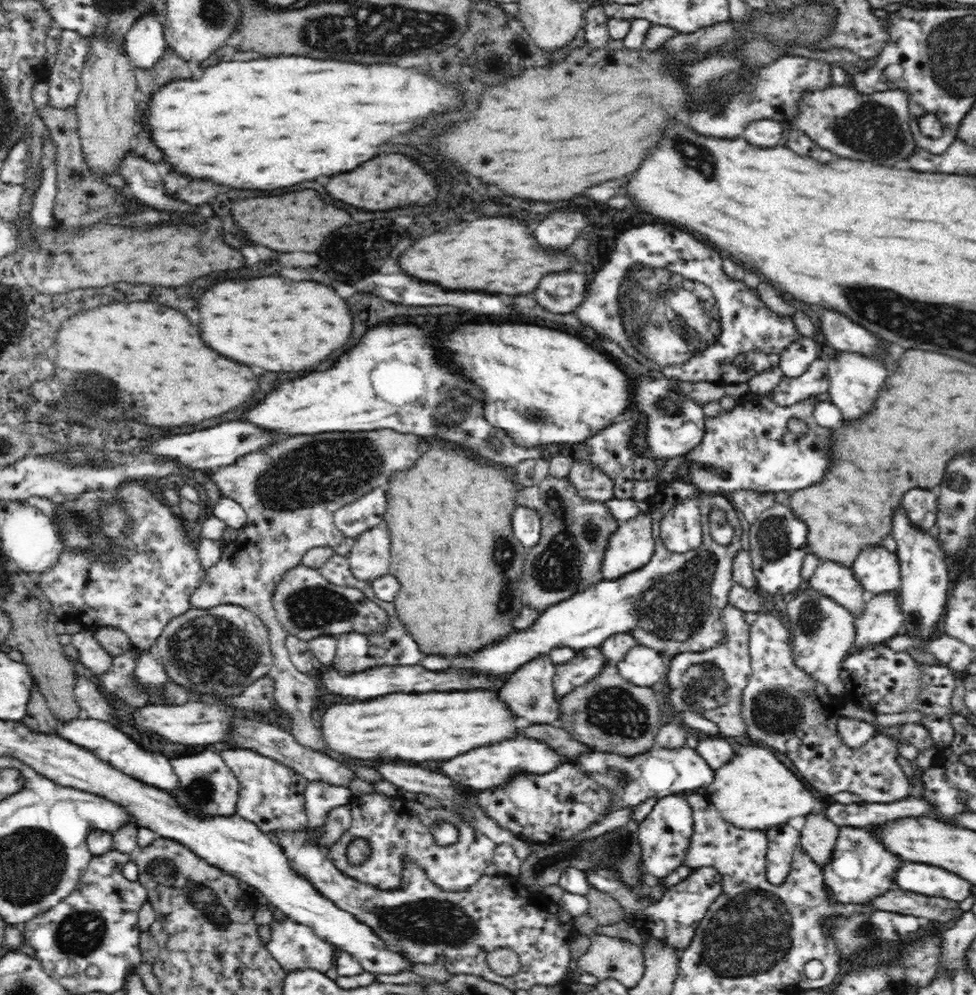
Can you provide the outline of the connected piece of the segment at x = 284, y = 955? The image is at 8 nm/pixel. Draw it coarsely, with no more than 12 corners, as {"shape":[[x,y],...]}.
{"shape":[[274,918],[266,946],[286,972],[326,973],[335,948],[309,926]]}

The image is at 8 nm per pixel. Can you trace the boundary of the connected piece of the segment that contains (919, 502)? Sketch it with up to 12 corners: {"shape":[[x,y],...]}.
{"shape":[[914,488],[902,500],[908,522],[934,535],[937,497]]}

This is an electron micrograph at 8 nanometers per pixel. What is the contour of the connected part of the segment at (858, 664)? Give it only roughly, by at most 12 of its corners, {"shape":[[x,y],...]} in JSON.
{"shape":[[887,645],[852,651],[840,681],[874,715],[920,713],[934,746],[954,736],[957,672]]}

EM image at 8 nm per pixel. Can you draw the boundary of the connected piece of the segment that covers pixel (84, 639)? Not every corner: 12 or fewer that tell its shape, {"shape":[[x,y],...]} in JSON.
{"shape":[[92,629],[70,636],[78,661],[95,677],[112,667]]}

